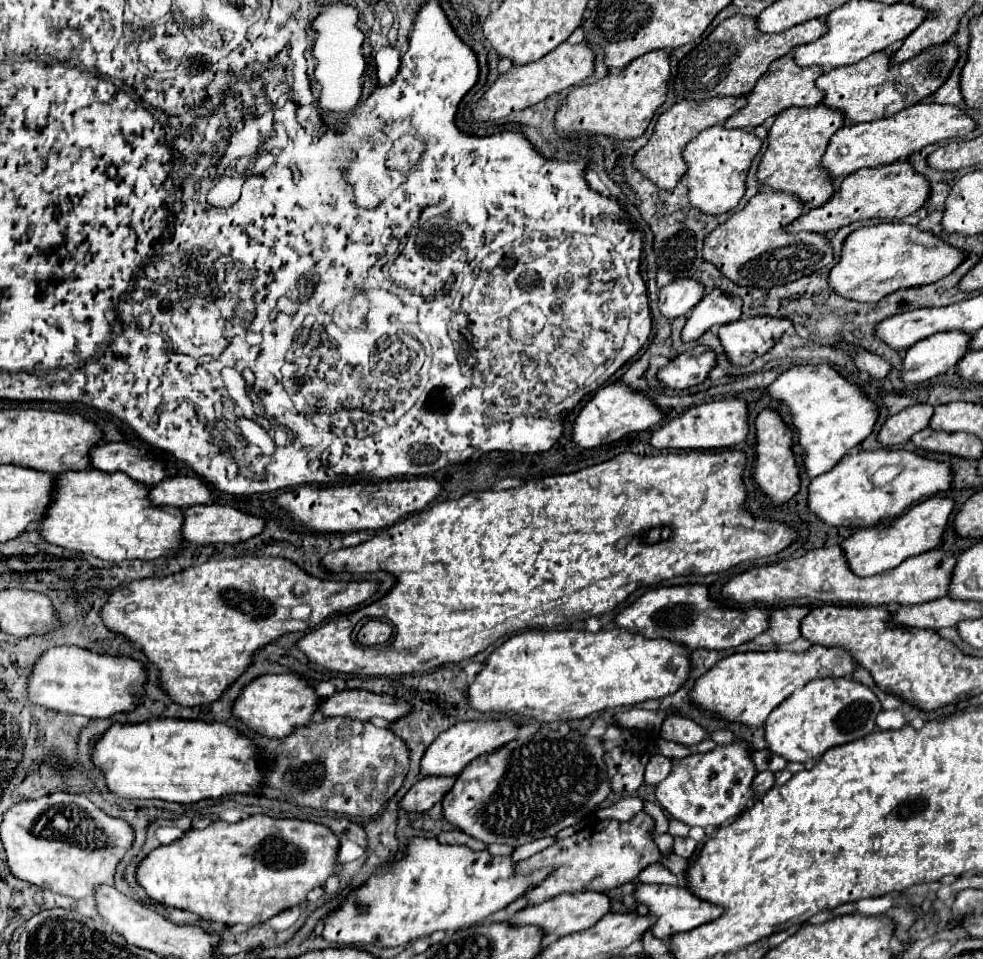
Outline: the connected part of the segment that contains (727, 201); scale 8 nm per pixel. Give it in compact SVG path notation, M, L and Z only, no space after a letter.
M710 127L694 137L682 151L682 157L688 165L684 181L688 185L690 205L702 209L702 213L706 215L726 213L736 207L746 191L746 173L760 145L762 141L752 131L744 129Z

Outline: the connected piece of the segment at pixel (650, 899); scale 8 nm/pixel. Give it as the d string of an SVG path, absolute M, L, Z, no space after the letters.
M636 883L634 889L634 899L640 905L648 907L648 913L656 919L652 925L652 935L658 939L666 939L674 933L682 933L682 931L690 931L702 923L714 921L716 917L720 917L722 909L714 907L706 901L700 901L698 897L694 897L686 887L674 887L674 885L654 885L654 883Z

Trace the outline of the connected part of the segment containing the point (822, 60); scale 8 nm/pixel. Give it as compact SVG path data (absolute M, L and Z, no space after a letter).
M848 1L846 5L834 9L834 13L828 13L826 33L818 37L812 43L798 45L794 49L794 59L800 67L822 67L822 69L834 69L842 65L852 65L862 59L866 59L872 53L878 53L886 49L888 45L906 39L926 17L924 9L918 9L910 3L874 3L874 1Z

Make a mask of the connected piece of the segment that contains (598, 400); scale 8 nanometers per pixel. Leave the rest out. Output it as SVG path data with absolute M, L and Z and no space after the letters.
M614 383L614 385L606 385L600 387L592 399L588 399L584 403L584 407L576 413L576 419L572 423L572 441L578 447L584 449L592 449L592 447L600 447L606 443L612 443L628 433L636 433L636 431L646 431L652 425L662 421L662 413L660 409L642 393L632 391L626 385Z

